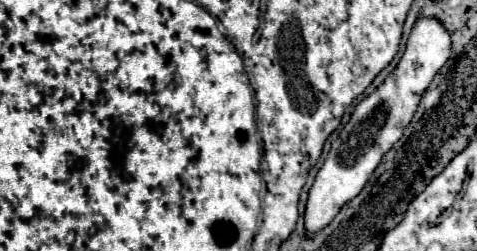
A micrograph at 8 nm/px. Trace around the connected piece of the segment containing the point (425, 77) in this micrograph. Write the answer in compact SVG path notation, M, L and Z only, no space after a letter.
M419 17L411 29L407 49L395 71L387 75L387 79L371 95L367 95L363 101L355 105L355 111L349 123L341 129L339 139L331 143L331 151L309 191L305 209L307 235L315 235L323 227L327 227L339 213L339 209L361 193L371 173L379 165L381 157L403 135L403 129L409 125L413 113L417 111L423 91L429 87L433 77L445 65L449 55L451 55L451 37L443 23L437 17Z

